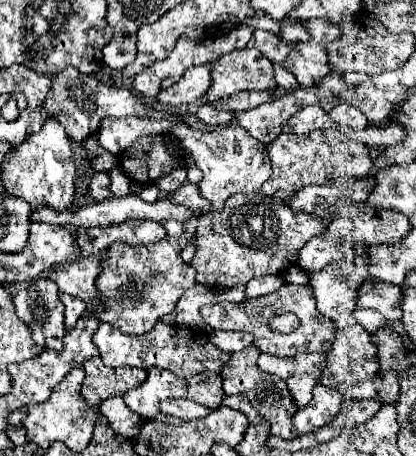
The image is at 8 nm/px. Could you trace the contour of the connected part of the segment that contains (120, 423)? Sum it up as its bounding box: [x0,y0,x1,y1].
[99,395,141,439]

